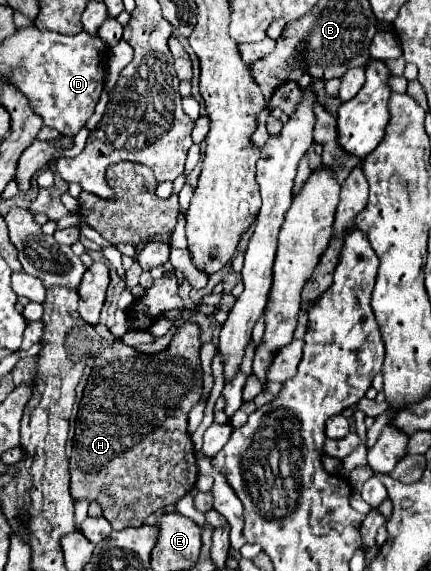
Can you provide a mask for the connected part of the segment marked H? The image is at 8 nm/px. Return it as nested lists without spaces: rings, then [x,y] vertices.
[[[184,323],[176,329],[172,343],[166,351],[158,353],[158,355],[142,355],[136,349],[124,345],[120,339],[114,341],[110,347],[106,347],[96,359],[94,359],[94,367],[92,373],[88,377],[88,383],[84,387],[84,397],[80,401],[80,409],[76,415],[76,435],[74,435],[74,447],[70,453],[70,493],[74,499],[88,499],[88,501],[98,501],[104,511],[108,511],[108,521],[114,529],[124,529],[124,527],[140,527],[144,525],[146,517],[156,513],[156,509],[162,509],[166,505],[172,505],[176,501],[180,501],[194,485],[198,479],[198,471],[196,471],[196,455],[192,449],[192,441],[186,433],[186,423],[188,423],[188,413],[190,409],[198,403],[200,395],[202,395],[202,367],[200,367],[200,339],[198,339],[198,325],[194,323]]]

